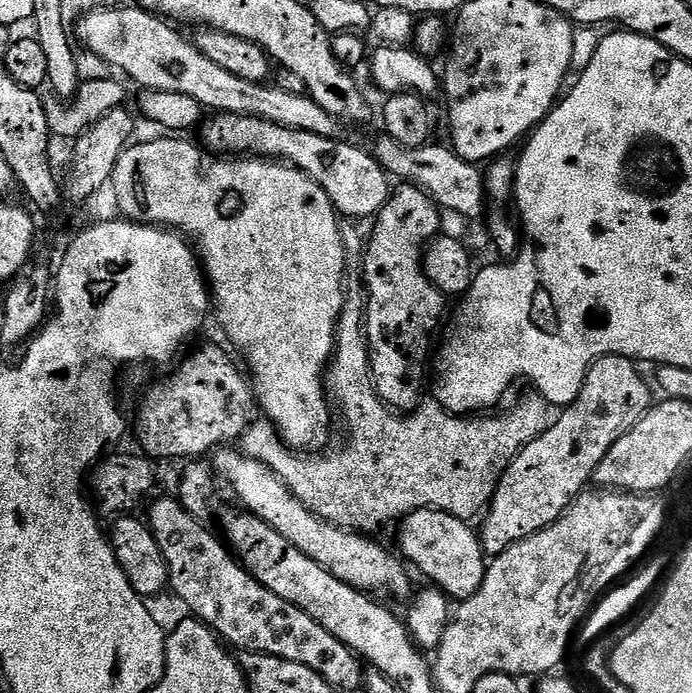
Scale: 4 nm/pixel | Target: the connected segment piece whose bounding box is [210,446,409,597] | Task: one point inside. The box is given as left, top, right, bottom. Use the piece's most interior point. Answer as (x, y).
(352, 557)

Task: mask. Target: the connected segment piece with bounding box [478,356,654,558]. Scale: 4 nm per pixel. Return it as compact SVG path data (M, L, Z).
M603 356L600 360L595 360L584 375L584 385L578 398L574 398L574 402L557 415L560 417L557 420L555 417L547 430L538 438L534 438L534 442L527 444L501 471L500 478L494 485L492 502L483 517L484 529L481 527L478 532L485 557L500 556L510 546L530 538L530 534L538 534L538 530L553 524L572 505L573 500L589 487L598 470L598 462L606 458L610 446L614 446L614 442L618 442L622 434L629 432L634 422L641 420L654 403L647 382L640 377L636 368L639 367L624 356Z

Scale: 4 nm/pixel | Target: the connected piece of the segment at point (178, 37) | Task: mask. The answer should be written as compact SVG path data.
M139 6L98 8L95 12L84 13L79 17L78 24L80 24L81 42L98 59L105 60L110 67L125 72L132 80L137 80L141 89L174 90L178 94L190 94L190 98L194 98L194 102L198 102L201 109L212 114L217 112L242 114L262 118L268 122L274 122L278 126L306 130L310 134L319 136L335 137L337 135L337 120L330 114L326 114L326 110L322 110L322 106L318 106L318 102L314 102L311 96L290 94L289 91L280 90L268 82L246 82L246 78L238 78L238 74L230 74L230 70L222 70L222 66L210 62L210 58L206 58L206 54L202 54L189 37L187 40L182 33L175 32L172 29L175 27L169 21L157 16L155 12L148 12Z

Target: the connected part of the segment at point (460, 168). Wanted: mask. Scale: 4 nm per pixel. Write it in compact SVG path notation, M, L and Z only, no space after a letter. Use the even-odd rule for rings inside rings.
M380 134L374 147L376 161L384 168L389 177L397 181L413 184L422 192L428 193L441 209L449 208L460 216L480 216L486 212L484 177L477 165L468 163L457 156L451 147L427 142L420 148L404 148L392 136Z

